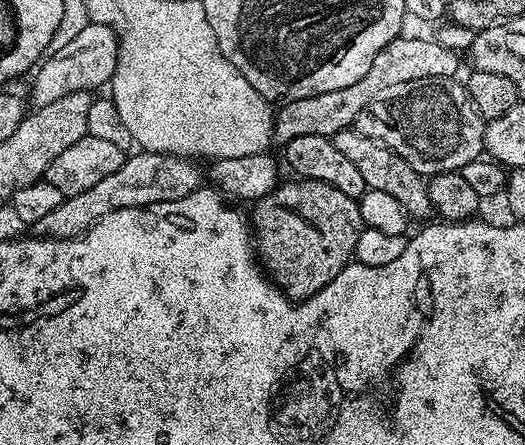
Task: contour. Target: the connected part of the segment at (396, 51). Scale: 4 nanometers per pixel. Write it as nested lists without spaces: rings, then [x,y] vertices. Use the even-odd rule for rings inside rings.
[[[394,37],[389,44],[373,59],[373,67],[353,83],[353,87],[341,87],[341,91],[325,91],[321,95],[309,95],[305,99],[284,101],[274,114],[275,127],[273,137],[276,142],[286,143],[297,139],[297,135],[321,135],[334,138],[337,131],[352,128],[361,115],[371,107],[374,101],[384,96],[386,89],[395,89],[398,85],[414,86],[429,77],[455,77],[458,74],[460,54],[449,47],[441,47],[434,39],[426,41],[423,37]]]

